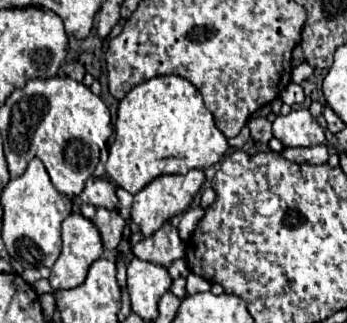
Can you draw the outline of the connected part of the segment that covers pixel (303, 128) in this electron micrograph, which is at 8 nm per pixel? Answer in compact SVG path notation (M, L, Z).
M293 109L287 115L277 115L273 121L273 135L287 147L329 145L325 129L313 119L309 109Z

